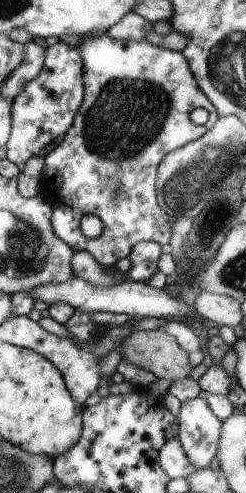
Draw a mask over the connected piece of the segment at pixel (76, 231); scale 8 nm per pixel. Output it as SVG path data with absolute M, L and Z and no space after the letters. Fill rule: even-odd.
M108 34L95 35L85 37L85 40L81 43L81 46L77 46L80 49L80 53L83 57L83 63L85 65L84 84L85 84L85 97L81 103L80 109L76 113L76 119L74 123L69 127L66 132L66 137L60 144L56 144L54 149L49 152L44 158L45 166L43 168L39 182L39 195L45 198L51 205L53 205L52 222L53 227L58 237L65 240L71 248L76 252L86 250L90 252L90 255L94 256L99 264L112 268L119 259L128 257L128 254L132 253L132 249L138 242L143 241L155 241L161 246L168 245L170 239L170 223L168 223L168 214L164 213L162 207L158 203L158 192L156 191L155 181L157 178L157 167L160 161L163 161L164 157L171 151L178 149L180 146L186 145L195 139L201 138L220 117L217 114L217 108L213 103L210 103L209 96L205 94L197 83L197 78L189 67L189 60L182 55L182 52L172 51L162 46L152 44L150 41L136 41L136 40L123 40L116 39ZM203 107L208 111L209 118L204 125L197 125L192 122L190 118L190 112L197 108ZM84 215L96 215L98 219L101 219L103 223L103 230L100 236L96 238L87 238L82 234L79 228L79 221Z

